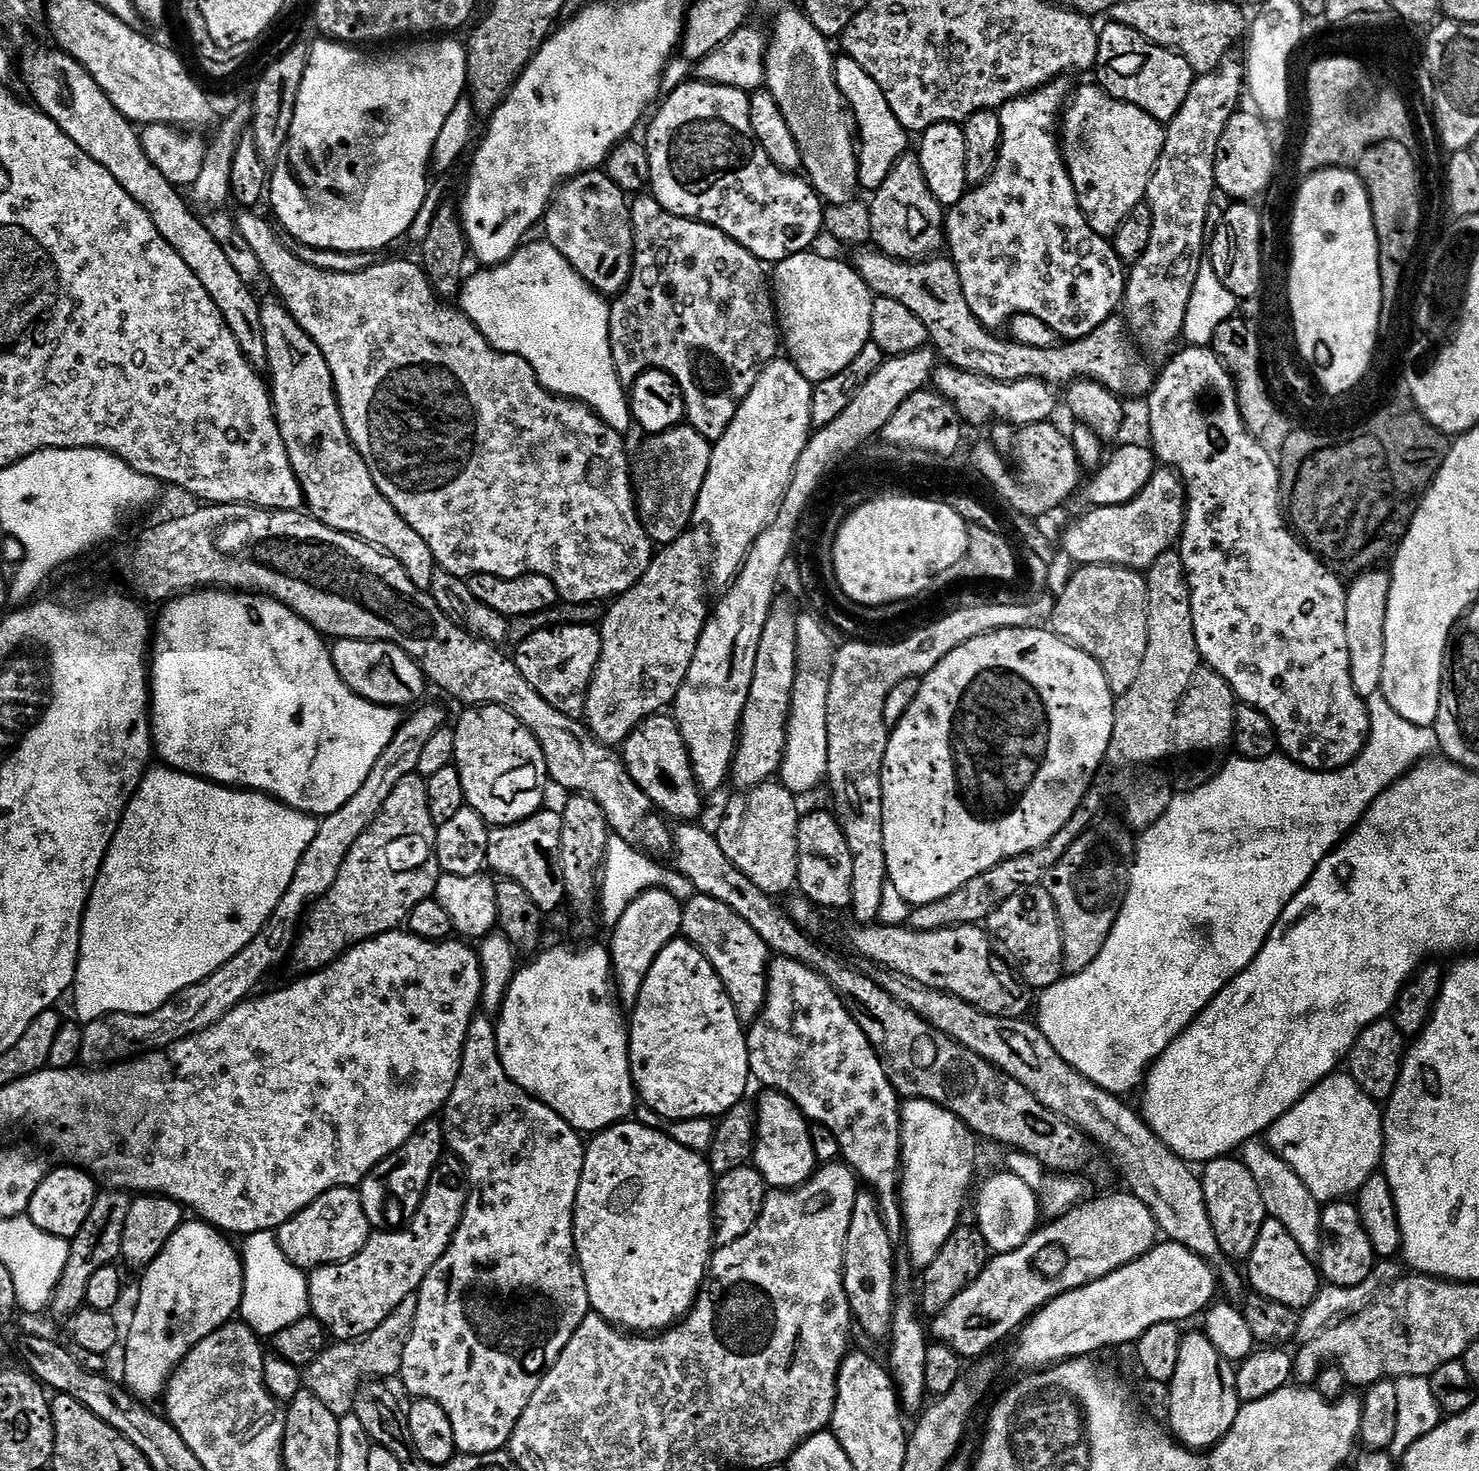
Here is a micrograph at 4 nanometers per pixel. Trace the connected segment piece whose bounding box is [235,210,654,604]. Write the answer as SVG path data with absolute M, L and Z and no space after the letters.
M244 210L235 217L236 228L242 234L242 238L246 240L246 246L250 246L250 250L254 250L254 258L258 258L258 262L262 262L262 270L266 277L267 283L272 283L272 288L275 295L278 297L281 304L286 306L286 310L298 322L298 326L302 326L302 330L306 330L306 334L310 334L310 338L318 346L318 350L322 350L322 354L326 358L326 362L330 366L330 374L332 381L336 387L336 399L340 401L340 413L344 419L346 430L350 434L352 444L360 453L366 462L366 466L370 470L370 474L374 478L374 482L378 486L378 490L382 490L382 494L390 502L390 506L394 506L394 510L398 510L398 514L402 514L402 518L412 528L420 538L421 545L432 551L432 556L437 560L439 567L443 571L454 574L461 578L467 578L474 574L494 574L502 578L518 578L519 576L545 576L550 578L550 582L554 582L556 587L556 595L561 601L569 604L594 604L597 602L608 602L613 598L619 598L624 593L631 590L632 587L642 578L642 574L646 574L646 570L650 566L654 555L654 545L649 540L644 524L639 518L636 510L636 498L634 495L634 485L630 475L630 452L624 449L625 437L621 433L616 432L610 426L606 426L606 422L602 422L602 418L597 416L592 409L587 408L579 400L569 400L562 396L555 396L553 392L548 392L536 380L534 370L530 366L530 362L526 362L526 358L522 358L518 354L506 354L499 352L494 346L490 346L490 342L486 342L486 338L478 330L478 326L474 326L474 322L470 322L470 318L460 311L459 307L453 306L451 303L445 302L439 298L431 283L428 281L427 274L419 263L411 264L408 260L388 260L385 264L375 262L368 269L361 272L329 272L326 269L318 269L312 265L307 265L302 262L292 252L291 247L283 244L281 233L274 227L271 219L263 220L260 216L255 216L257 213L252 210Z

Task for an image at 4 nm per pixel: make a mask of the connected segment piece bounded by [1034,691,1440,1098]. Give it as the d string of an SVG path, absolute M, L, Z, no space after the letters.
M1375 692L1373 696L1367 697L1366 703L1368 741L1353 764L1348 764L1336 772L1311 772L1310 769L1303 768L1301 764L1294 763L1283 754L1273 754L1264 760L1233 758L1234 760L1225 768L1223 765L1201 788L1184 790L1173 795L1162 818L1158 818L1158 822L1154 822L1139 833L1130 865L1132 873L1128 879L1128 893L1122 910L1106 938L1106 946L1102 946L1102 954L1098 954L1098 958L1094 958L1094 962L1090 962L1086 970L1065 975L1054 986L1043 989L1034 1008L1035 1023L1050 1042L1050 1046L1054 1046L1054 1050L1058 1050L1061 1058L1071 1068L1078 1070L1078 1074L1094 1082L1094 1086L1121 1098L1127 1097L1127 1092L1132 1092L1135 1088L1137 1091L1143 1085L1145 1075L1155 1064L1156 1059L1196 1021L1200 1011L1239 972L1250 966L1250 962L1260 953L1262 946L1268 940L1273 926L1280 921L1282 910L1286 910L1289 902L1308 885L1308 879L1312 877L1316 867L1327 858L1329 852L1359 824L1368 805L1374 803L1387 788L1392 787L1411 768L1416 767L1425 758L1431 757L1439 749L1440 743L1436 737L1435 727L1414 726L1414 722L1406 722L1406 718L1402 718L1402 714L1398 714L1398 710L1394 710L1394 706L1386 702L1381 692Z

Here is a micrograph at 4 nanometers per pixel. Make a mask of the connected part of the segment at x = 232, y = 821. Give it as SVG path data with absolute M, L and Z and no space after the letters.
M167 766L149 767L144 776L140 779L140 787L136 789L136 793L132 796L132 801L126 806L123 818L120 819L120 825L116 831L116 836L112 839L110 850L104 859L104 865L100 867L100 876L96 880L96 884L92 887L92 896L88 900L88 908L84 911L84 924L80 928L80 957L76 963L76 982L70 989L70 996L76 999L76 1012L81 1021L87 1022L89 1020L97 1020L106 1014L150 1014L154 1010L162 1007L167 1000L171 1000L182 990L186 990L190 986L194 986L198 982L202 982L206 978L210 978L210 974L214 974L214 970L218 970L226 962L230 962L230 958L234 958L234 954L238 954L249 944L255 936L262 930L262 926L274 914L274 910L278 906L278 902L282 898L282 894L286 894L286 890L290 886L290 882L296 877L298 866L304 862L304 855L310 846L310 842L314 842L320 825L317 817L308 816L304 812L299 812L293 808L288 808L286 805L280 803L279 800L274 800L270 796L264 795L263 792L250 792L225 786L223 784L214 784L210 780L205 780L203 776L190 776L186 772L178 772L174 768Z

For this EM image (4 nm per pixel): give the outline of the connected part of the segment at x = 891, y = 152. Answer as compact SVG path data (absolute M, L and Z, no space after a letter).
M843 54L837 55L834 60L836 70L836 84L840 87L840 92L844 96L844 101L848 103L848 111L852 113L855 131L858 133L858 159L856 169L858 170L857 185L861 189L865 188L868 194L877 192L886 182L890 170L909 151L910 134L896 118L894 112L890 110L890 104L886 102L886 96L874 78L854 62L854 58Z

